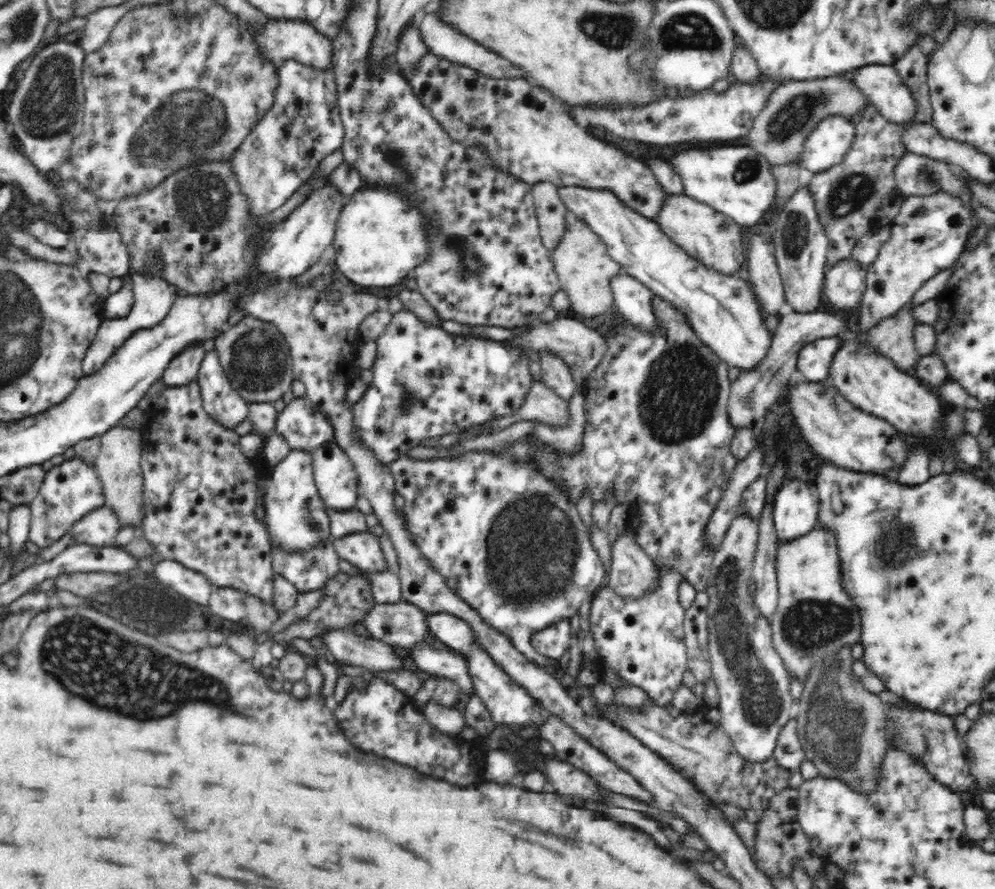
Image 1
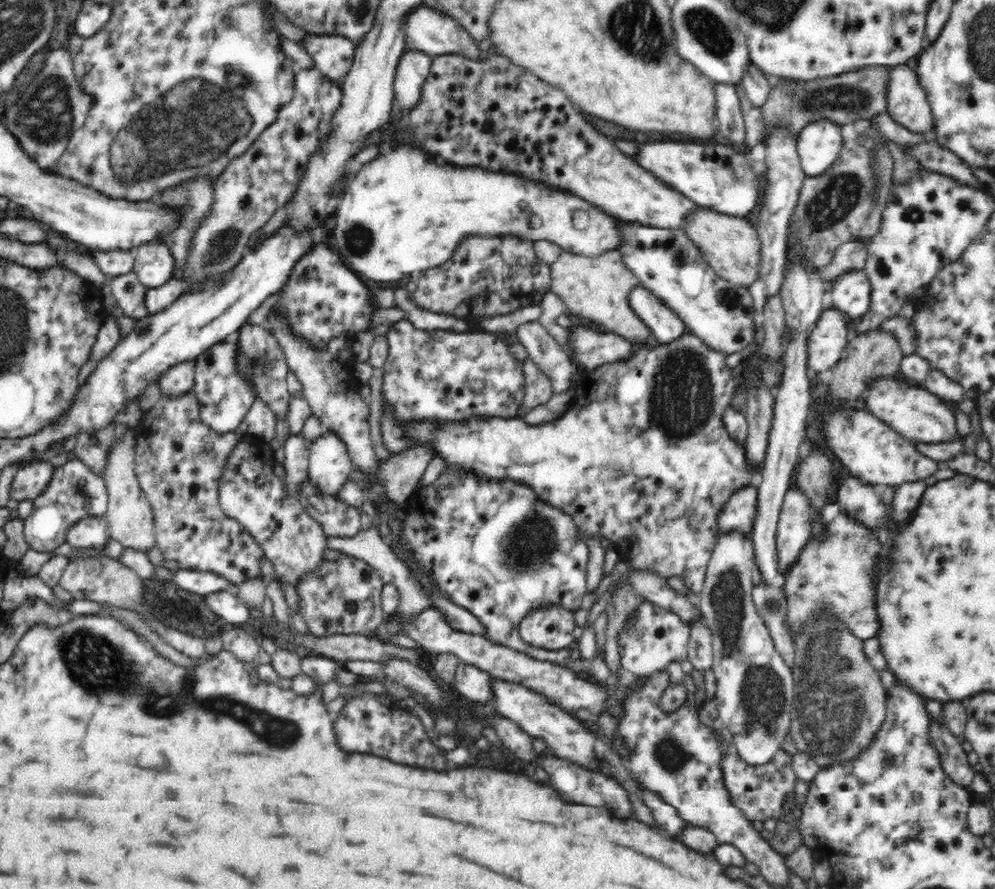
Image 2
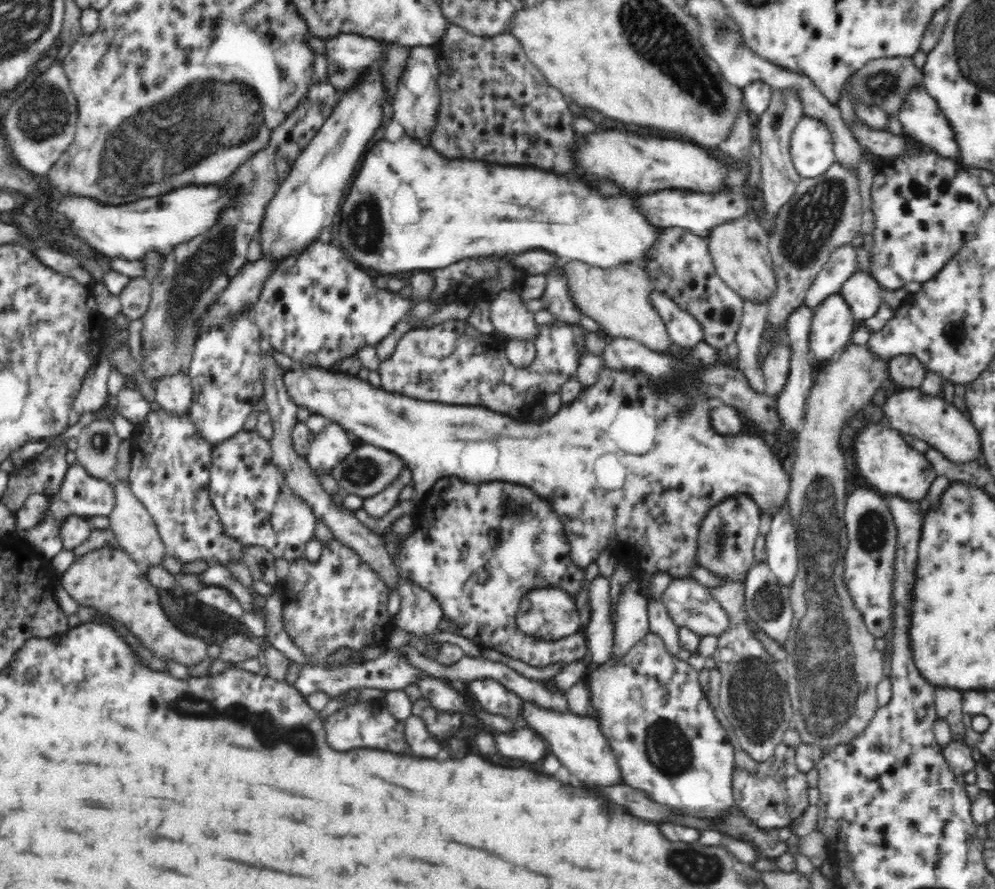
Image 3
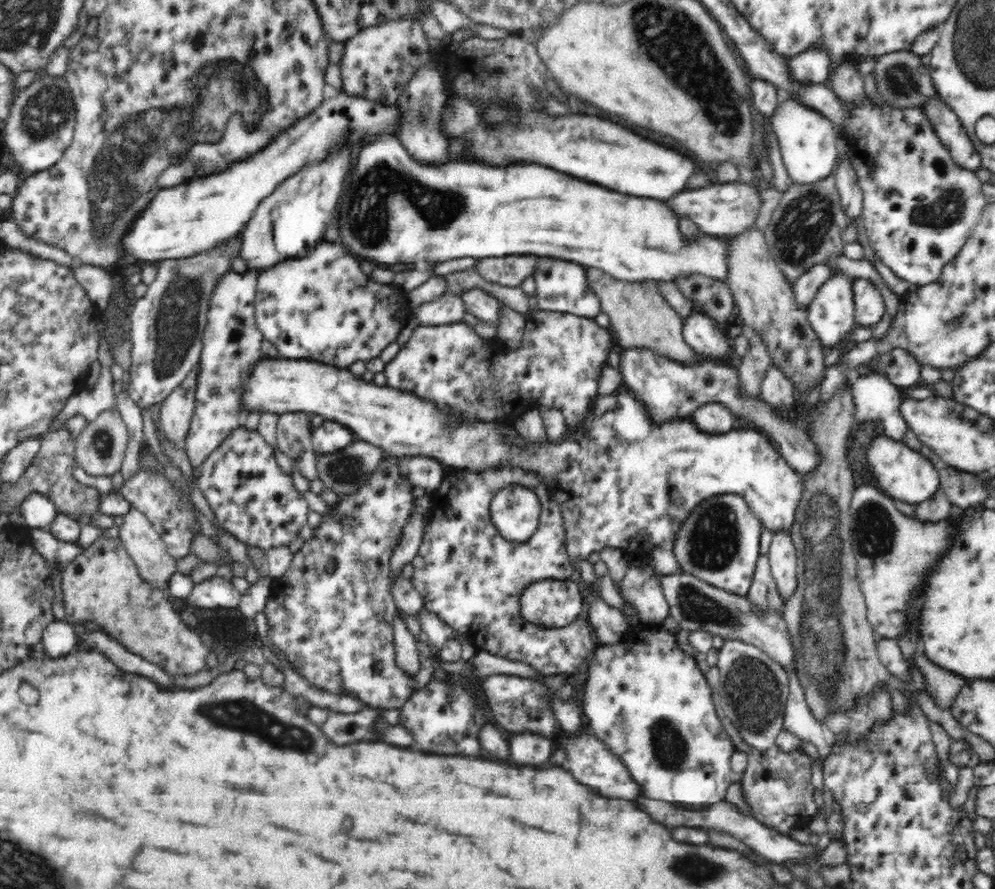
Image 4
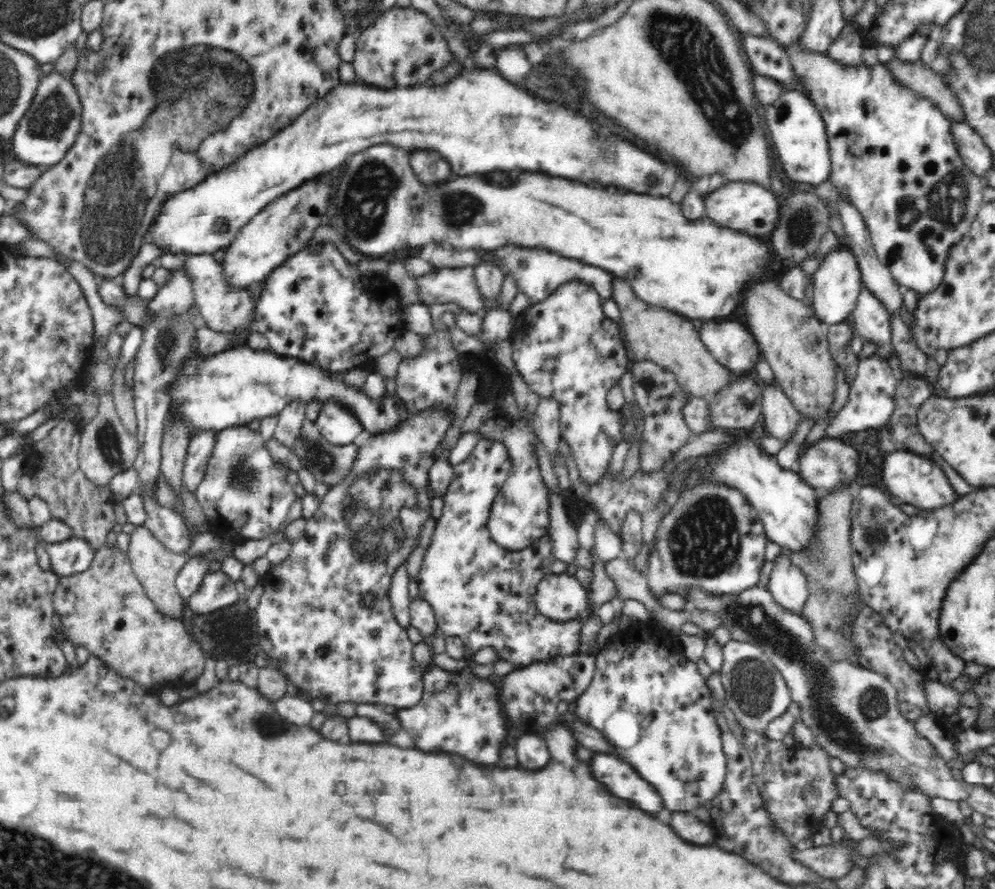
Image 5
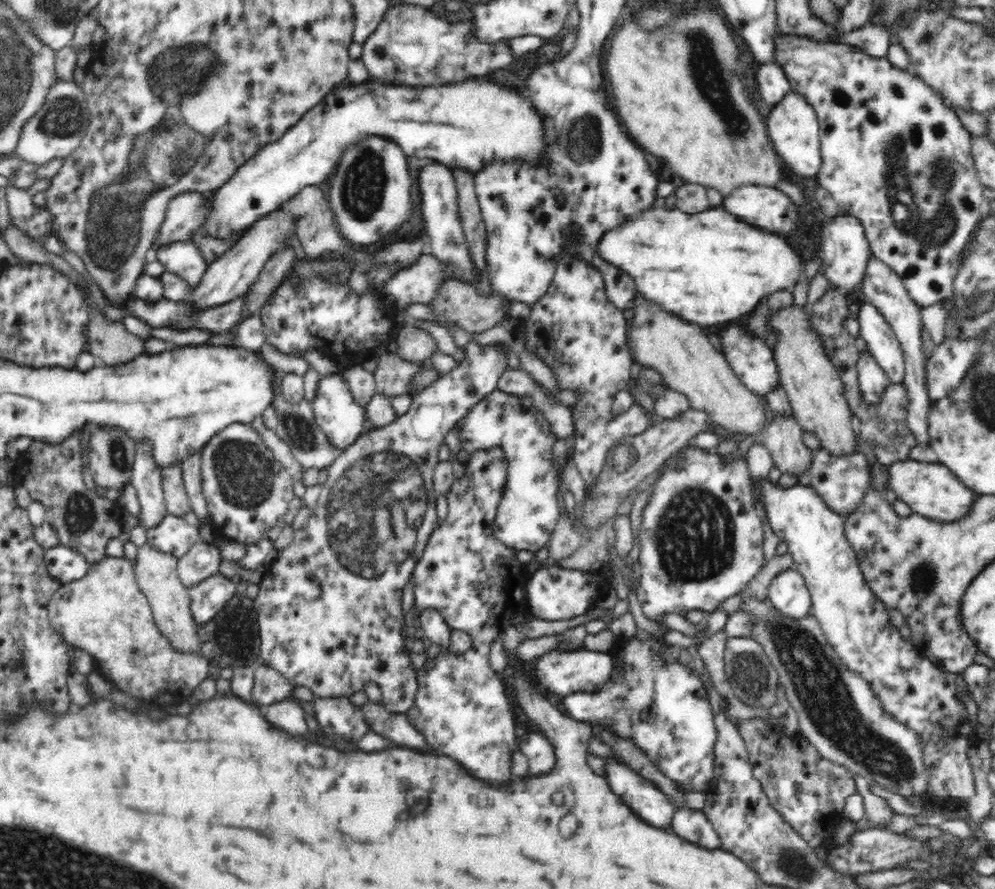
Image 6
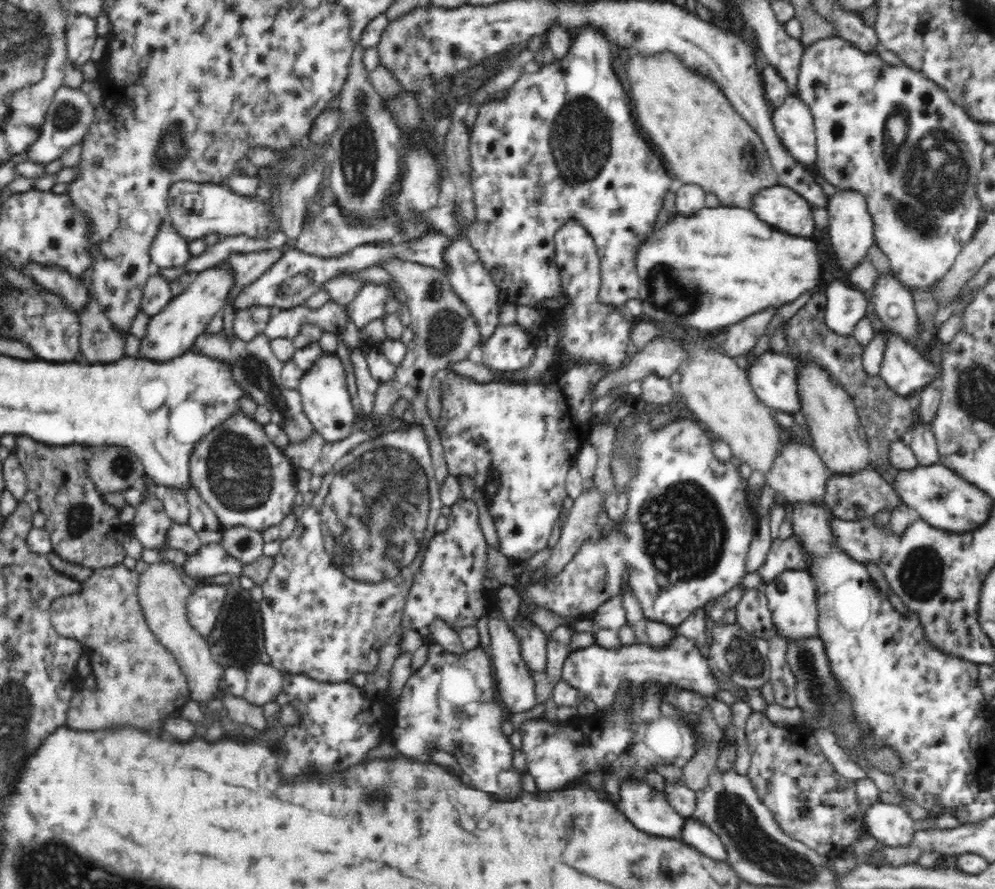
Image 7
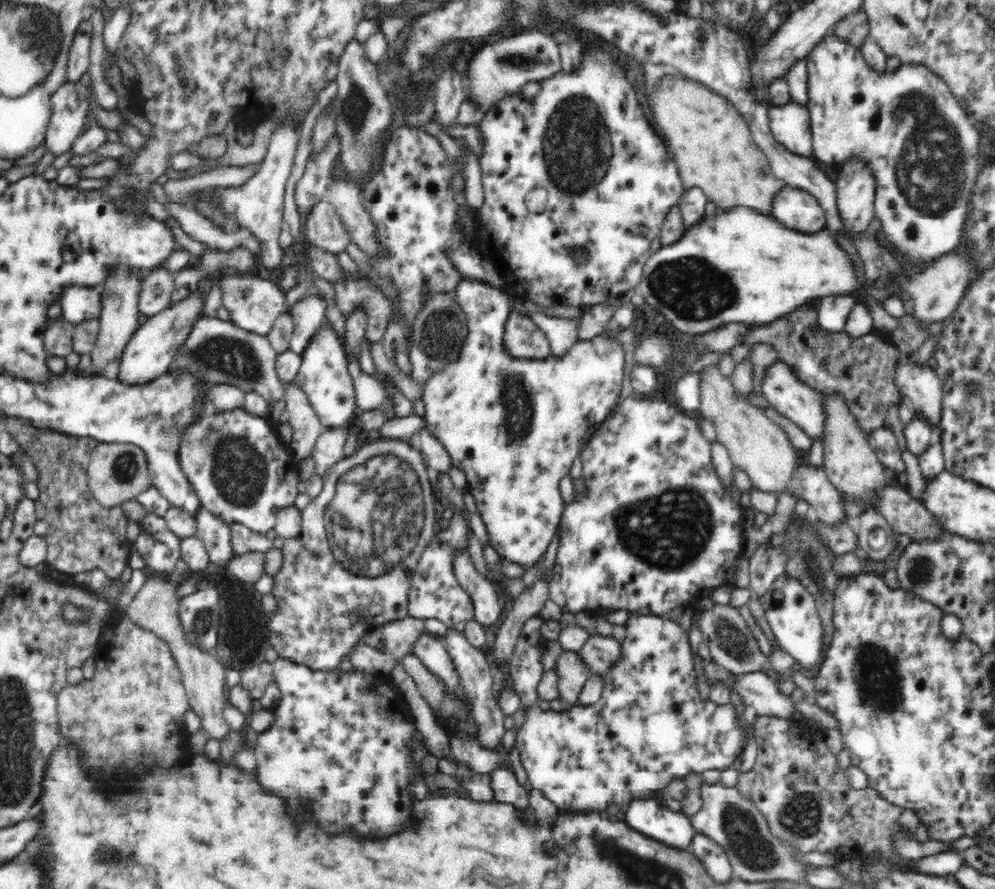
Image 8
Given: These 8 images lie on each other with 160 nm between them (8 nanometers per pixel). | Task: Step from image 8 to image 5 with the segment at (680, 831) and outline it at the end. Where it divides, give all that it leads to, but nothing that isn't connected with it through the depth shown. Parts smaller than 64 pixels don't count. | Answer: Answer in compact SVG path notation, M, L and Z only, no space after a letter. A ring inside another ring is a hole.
M595 752L588 767L596 781L605 786L605 789L618 796L634 802L640 810L646 810L650 815L665 819L666 809L663 799L657 790L648 782L640 778L637 770L627 761L606 752Z

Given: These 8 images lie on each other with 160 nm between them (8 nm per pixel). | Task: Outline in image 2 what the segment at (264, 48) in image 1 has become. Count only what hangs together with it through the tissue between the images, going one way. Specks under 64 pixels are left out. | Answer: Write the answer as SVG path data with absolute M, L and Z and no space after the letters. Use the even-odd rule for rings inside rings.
M304 32L302 40L298 40L295 47L300 47L314 63L314 67L320 70L322 74L328 75L331 80L337 83L341 83L344 80L347 72L350 70L353 64L353 55L356 50L356 43L343 37L335 35L320 35L312 34L311 32Z

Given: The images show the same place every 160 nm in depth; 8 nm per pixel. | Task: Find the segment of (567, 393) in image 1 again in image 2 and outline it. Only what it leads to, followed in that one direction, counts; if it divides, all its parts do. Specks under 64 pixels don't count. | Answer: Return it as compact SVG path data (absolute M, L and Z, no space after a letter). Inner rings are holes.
M538 321L526 322L516 330L531 361L548 377L555 393L566 392L572 382L575 364L556 338Z

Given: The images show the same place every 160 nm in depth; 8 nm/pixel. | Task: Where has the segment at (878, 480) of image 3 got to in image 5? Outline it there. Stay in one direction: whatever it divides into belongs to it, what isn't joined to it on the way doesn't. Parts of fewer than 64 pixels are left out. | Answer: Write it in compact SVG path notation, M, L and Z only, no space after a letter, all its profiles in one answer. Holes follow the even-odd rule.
M892 451L884 456L884 484L887 492L898 496L902 503L910 504L920 511L942 510L960 500L944 471L938 464L923 455L910 451Z

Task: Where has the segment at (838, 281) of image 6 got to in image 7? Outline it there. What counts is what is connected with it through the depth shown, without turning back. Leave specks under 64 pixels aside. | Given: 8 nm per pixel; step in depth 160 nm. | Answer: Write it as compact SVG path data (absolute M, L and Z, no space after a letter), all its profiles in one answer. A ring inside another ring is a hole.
M837 188L836 192L829 196L826 206L828 214L830 214L830 226L828 226L828 236L834 248L834 254L838 258L838 262L852 270L858 266L862 260L866 260L868 248L872 246L873 241L873 220L867 209L867 202L863 194L859 194L857 190L851 188Z

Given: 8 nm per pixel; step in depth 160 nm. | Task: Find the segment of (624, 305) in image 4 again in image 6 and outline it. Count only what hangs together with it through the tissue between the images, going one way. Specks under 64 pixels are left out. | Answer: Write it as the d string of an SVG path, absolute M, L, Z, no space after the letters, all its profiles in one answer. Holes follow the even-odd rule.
M638 294L636 298L636 316L632 320L630 332L628 332L628 344L636 366L646 365L657 370L663 376L663 382L672 390L681 392L688 399L688 407L708 413L713 428L722 427L732 434L758 434L764 427L770 424L771 413L767 407L765 399L750 391L744 383L737 377L729 362L725 360L725 355L714 349L710 344L708 336L702 333L700 326L675 317L670 313L661 310L660 306L650 303L641 298Z

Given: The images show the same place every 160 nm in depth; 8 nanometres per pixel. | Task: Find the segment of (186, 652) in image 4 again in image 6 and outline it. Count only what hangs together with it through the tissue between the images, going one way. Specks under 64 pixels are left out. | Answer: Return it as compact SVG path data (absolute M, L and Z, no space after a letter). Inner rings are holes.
M108 555L102 559L102 562L98 562L90 566L88 570L88 574L84 576L82 579L78 579L74 582L63 583L60 588L52 595L52 600L50 604L48 604L48 613L50 613L50 622L52 623L52 627L56 629L56 632L60 633L63 636L64 642L68 644L68 646L72 646L72 648L82 649L88 654L90 654L91 658L94 658L96 662L116 662L116 664L96 664L93 663L94 668L100 669L100 674L104 674L106 678L113 678L116 686L120 686L120 689L124 689L128 691L130 694L134 694L137 697L142 697L144 702L148 702L148 704L156 705L166 704L166 702L173 703L174 694L176 693L184 693L184 690L187 692L191 692L197 687L203 680L207 678L208 666L209 662L206 657L202 657L197 655L196 653L180 653L177 651L175 647L169 643L169 640L164 637L164 634L160 633L160 630L156 628L156 623L153 618L153 614L148 604L148 599L146 595L142 593L138 583L135 578L135 564L129 559L126 559L124 556L117 558Z

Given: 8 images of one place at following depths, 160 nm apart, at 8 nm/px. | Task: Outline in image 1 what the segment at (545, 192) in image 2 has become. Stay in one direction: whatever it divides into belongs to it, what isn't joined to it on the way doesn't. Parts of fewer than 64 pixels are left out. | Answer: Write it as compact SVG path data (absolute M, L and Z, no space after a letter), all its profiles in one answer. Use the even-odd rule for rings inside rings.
M383 186L362 187L348 198L333 238L336 267L348 286L388 288L407 280L408 273L423 261L420 254L426 254L418 214L397 192Z

